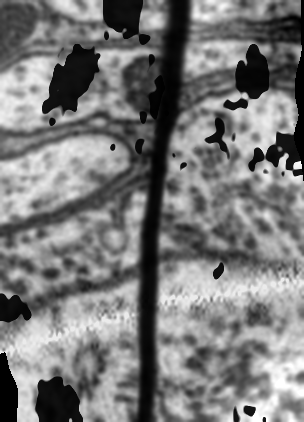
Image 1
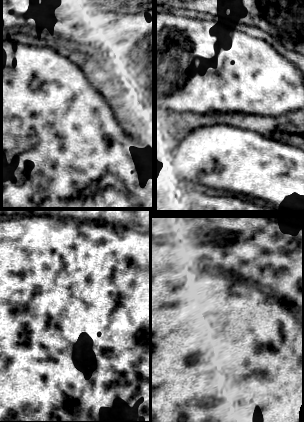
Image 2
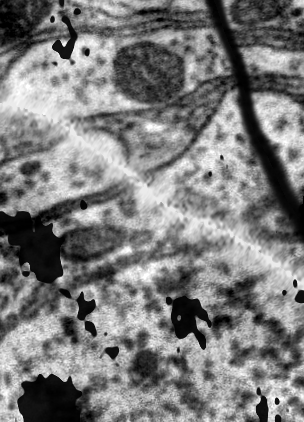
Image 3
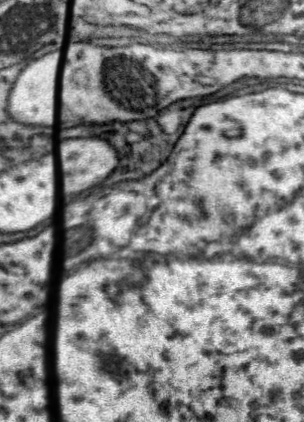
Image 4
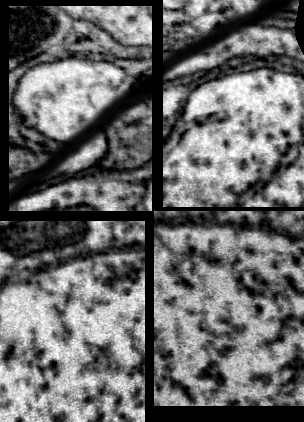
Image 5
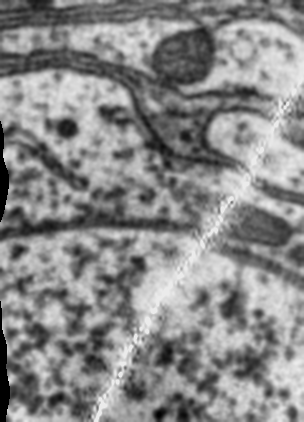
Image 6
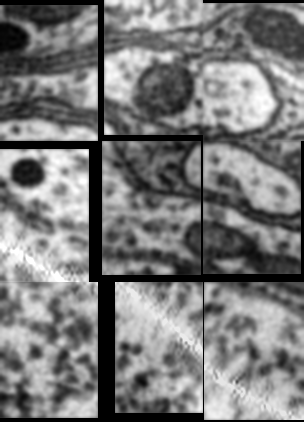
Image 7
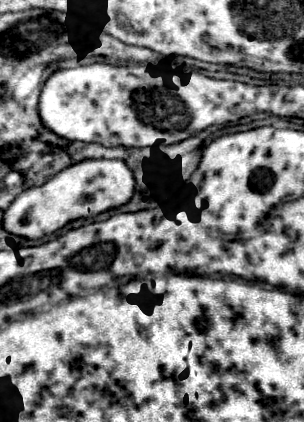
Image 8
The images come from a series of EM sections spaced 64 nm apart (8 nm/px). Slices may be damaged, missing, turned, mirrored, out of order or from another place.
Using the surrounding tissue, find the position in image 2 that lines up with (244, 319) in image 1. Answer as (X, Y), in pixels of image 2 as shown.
(32, 280)

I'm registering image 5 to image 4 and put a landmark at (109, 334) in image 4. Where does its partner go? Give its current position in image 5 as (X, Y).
(94, 329)

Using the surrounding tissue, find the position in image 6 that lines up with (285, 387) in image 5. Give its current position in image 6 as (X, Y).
(27, 378)

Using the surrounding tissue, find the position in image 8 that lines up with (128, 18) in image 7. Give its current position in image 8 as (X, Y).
(194, 43)

